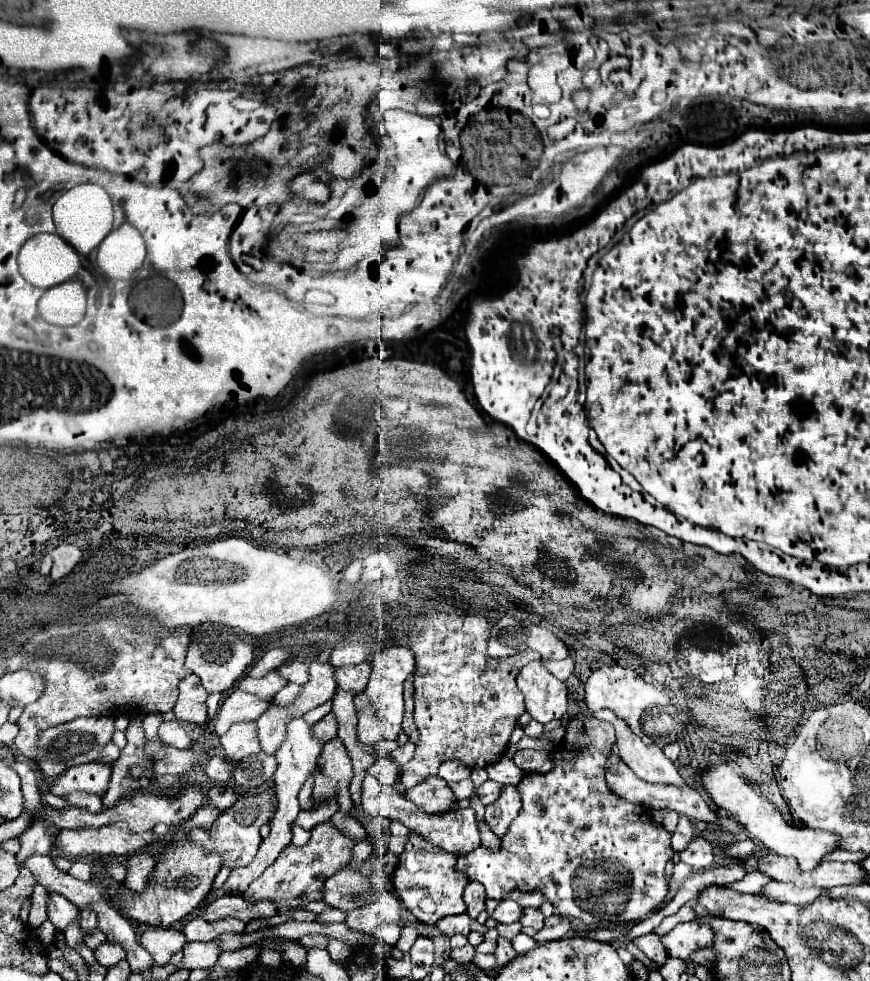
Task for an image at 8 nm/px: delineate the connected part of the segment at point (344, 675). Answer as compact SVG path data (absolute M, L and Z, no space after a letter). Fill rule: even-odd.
M359 663L353 667L339 667L335 671L335 679L337 679L341 689L361 693L361 691L365 691L365 685L369 681L369 673L371 673L371 665Z

